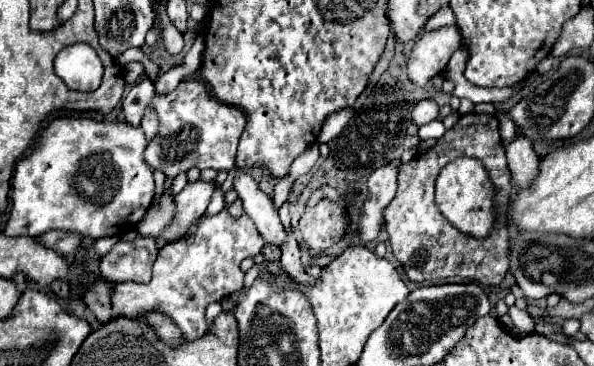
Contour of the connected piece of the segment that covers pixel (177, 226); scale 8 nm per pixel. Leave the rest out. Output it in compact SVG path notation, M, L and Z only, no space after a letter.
M194 182L186 184L186 188L174 196L174 216L166 230L160 236L160 242L172 244L178 242L190 228L192 222L196 222L204 212L210 202L212 192L216 190L214 182Z

